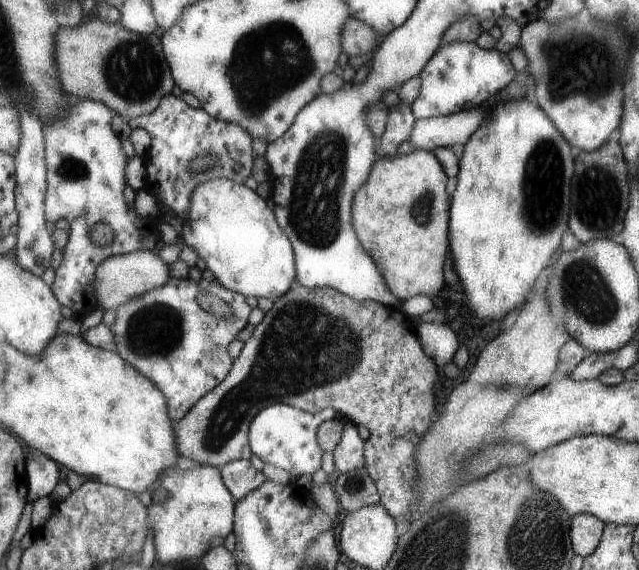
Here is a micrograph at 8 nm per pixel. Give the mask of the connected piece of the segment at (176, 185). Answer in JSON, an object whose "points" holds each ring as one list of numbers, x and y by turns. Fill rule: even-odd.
{"points":[[169,95,150,115,128,121,131,128,143,128,151,136,151,145,144,156,145,185,143,189,155,198,157,205,170,209,183,220,190,214,191,195,204,182,213,179,233,179,245,185,253,174,254,138,240,125,213,118,203,108,191,106,182,97],[211,153,220,162,207,172,191,174,192,162]]}

